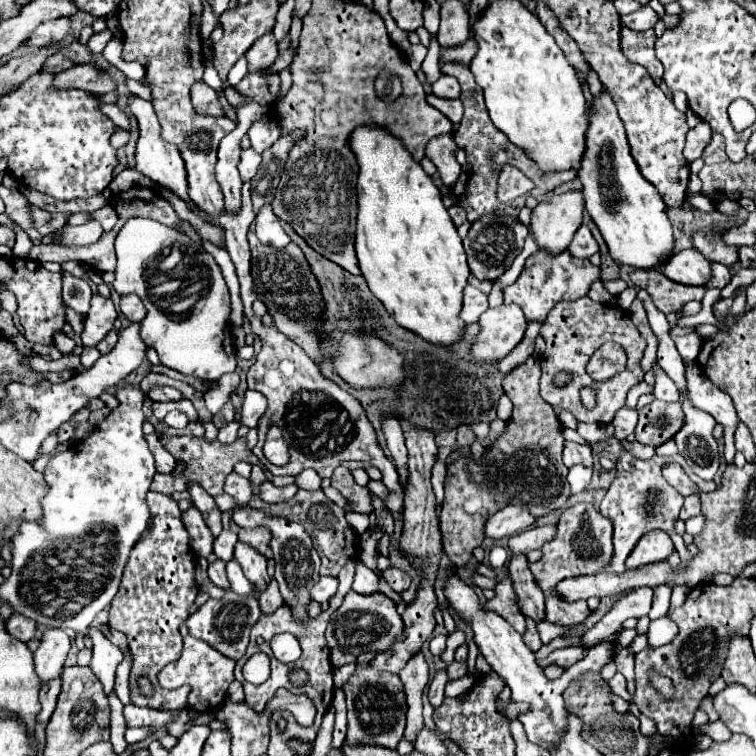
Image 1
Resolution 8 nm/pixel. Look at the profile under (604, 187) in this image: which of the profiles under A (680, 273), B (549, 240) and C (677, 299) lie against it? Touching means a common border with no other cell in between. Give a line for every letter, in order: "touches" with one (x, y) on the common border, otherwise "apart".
A: touches (665, 261)
B: touches (583, 200)
C: touches (646, 270)

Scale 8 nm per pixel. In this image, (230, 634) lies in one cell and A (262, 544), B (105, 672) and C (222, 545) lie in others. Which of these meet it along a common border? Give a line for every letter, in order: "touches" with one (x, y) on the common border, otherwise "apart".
A: apart
B: apart
C: apart

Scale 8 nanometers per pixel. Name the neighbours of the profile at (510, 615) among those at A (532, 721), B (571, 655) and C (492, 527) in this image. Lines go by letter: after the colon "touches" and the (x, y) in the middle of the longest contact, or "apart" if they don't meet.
A: touches (503, 618)
B: apart
C: apart

